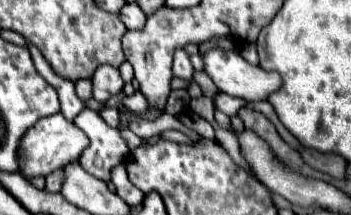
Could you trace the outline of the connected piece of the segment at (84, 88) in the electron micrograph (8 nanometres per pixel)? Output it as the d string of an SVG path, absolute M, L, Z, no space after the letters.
M80 78L80 80L74 82L74 86L76 86L76 96L78 96L78 98L84 102L84 106L86 106L86 102L92 100L92 80L90 80L90 78Z

